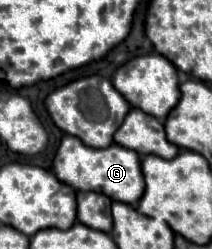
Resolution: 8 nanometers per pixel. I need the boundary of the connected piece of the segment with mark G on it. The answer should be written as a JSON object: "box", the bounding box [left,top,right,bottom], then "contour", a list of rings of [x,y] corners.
{"box":[52,136,144,204],"contour":[[[64,136],[60,148],[52,162],[56,178],[66,182],[76,190],[96,190],[112,200],[136,204],[144,194],[144,178],[140,170],[140,156],[134,150],[124,150],[124,146],[110,144],[108,148],[96,150],[84,146],[76,136]]]}

